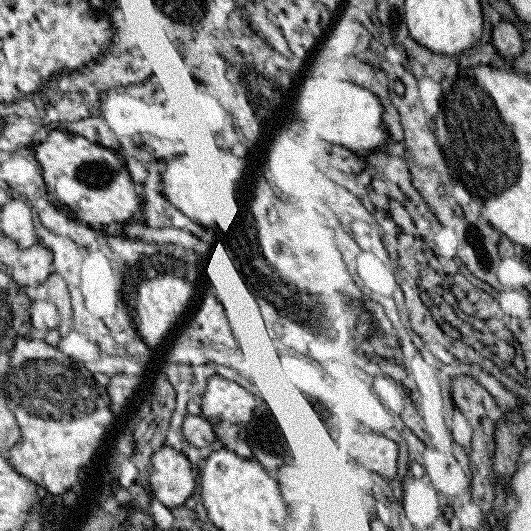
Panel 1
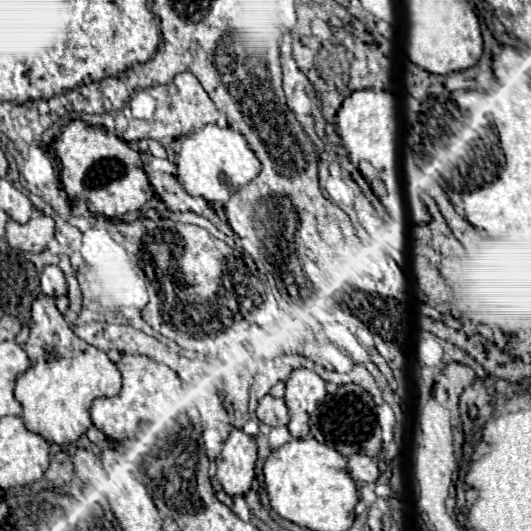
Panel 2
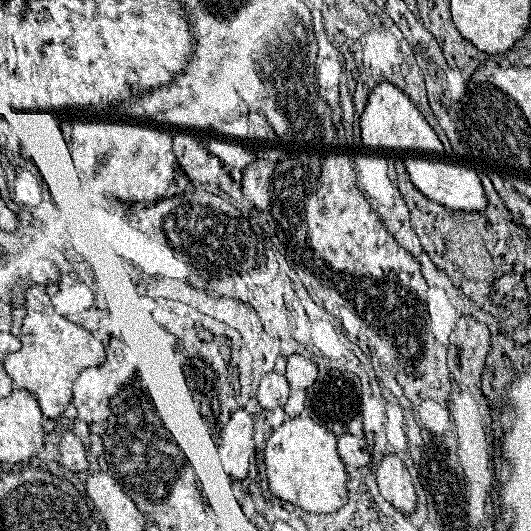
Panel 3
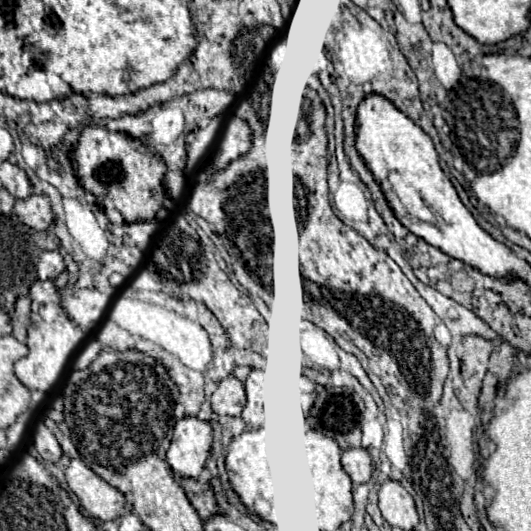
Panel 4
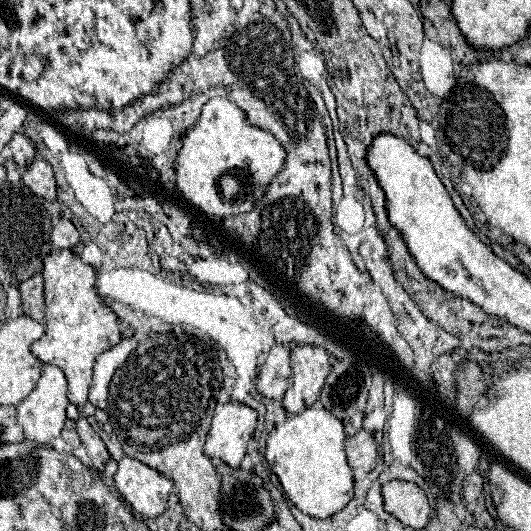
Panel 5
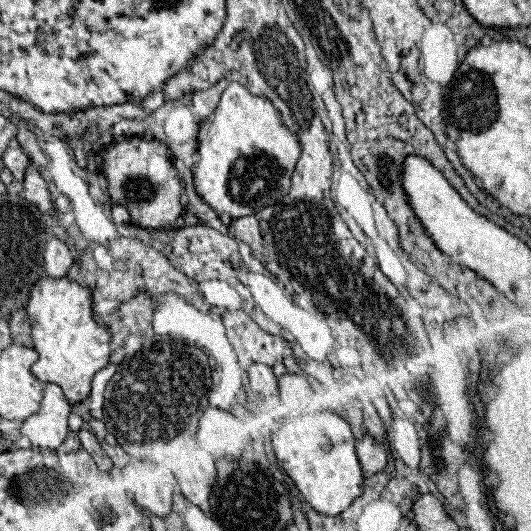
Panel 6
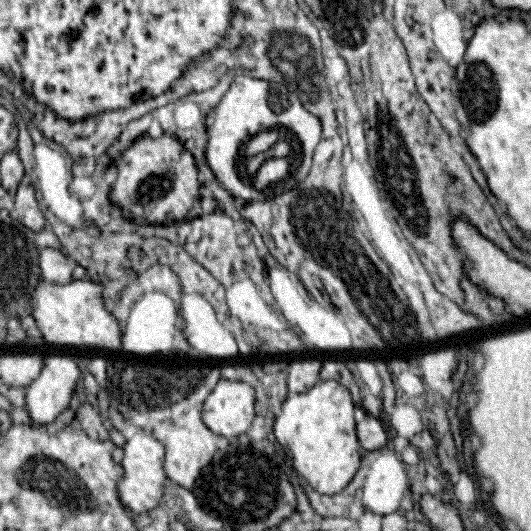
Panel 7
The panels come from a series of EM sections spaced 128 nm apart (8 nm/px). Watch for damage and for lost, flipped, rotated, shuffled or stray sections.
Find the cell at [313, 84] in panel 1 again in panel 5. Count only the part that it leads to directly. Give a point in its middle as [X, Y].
[417, 201]

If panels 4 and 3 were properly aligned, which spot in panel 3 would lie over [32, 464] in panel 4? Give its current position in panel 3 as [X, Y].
[59, 474]

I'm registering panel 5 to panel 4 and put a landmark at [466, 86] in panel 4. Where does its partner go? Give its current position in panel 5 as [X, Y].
[459, 103]

